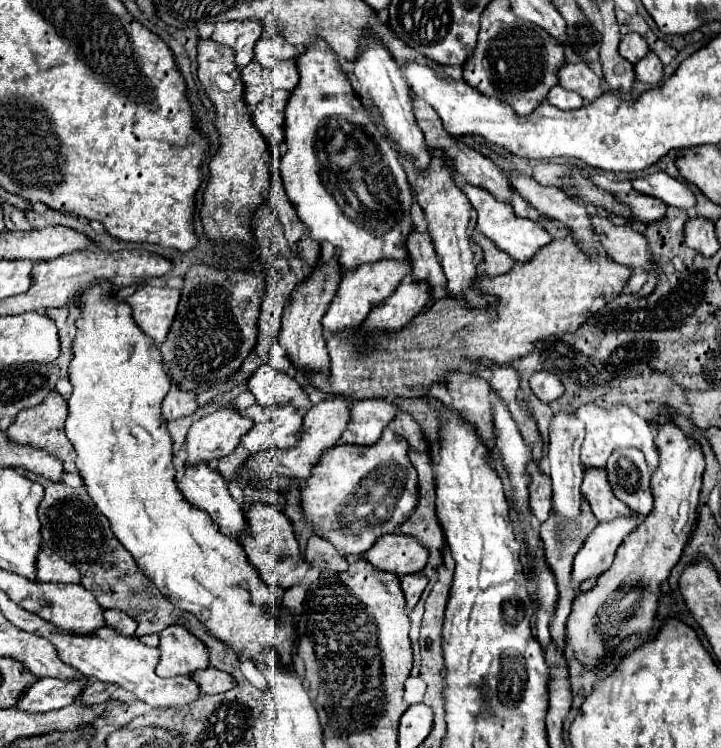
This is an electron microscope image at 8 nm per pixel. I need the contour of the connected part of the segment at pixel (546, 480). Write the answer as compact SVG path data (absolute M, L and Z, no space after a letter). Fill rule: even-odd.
M534 461L528 463L528 473L532 477L530 485L528 485L528 491L530 491L530 497L528 497L528 507L530 507L530 513L540 521L544 523L550 515L550 501L552 501L552 487L550 487L550 477L540 473L540 469L536 467Z

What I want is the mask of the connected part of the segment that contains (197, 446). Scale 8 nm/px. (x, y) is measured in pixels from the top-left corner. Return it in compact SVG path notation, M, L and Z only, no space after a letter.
M218 409L200 421L196 421L186 437L188 463L196 465L200 461L212 461L230 455L240 437L252 429L252 419L242 417L238 409Z

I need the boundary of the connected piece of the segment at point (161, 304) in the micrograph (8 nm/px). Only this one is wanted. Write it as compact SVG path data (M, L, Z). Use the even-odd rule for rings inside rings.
M140 287L134 295L130 295L128 305L132 307L134 321L138 327L150 335L156 345L164 343L168 329L176 317L176 309L180 303L180 289L170 287Z

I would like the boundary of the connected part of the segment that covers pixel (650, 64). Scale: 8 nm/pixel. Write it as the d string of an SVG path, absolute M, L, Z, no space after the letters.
M652 51L640 63L636 63L634 69L636 69L636 79L640 79L642 83L648 83L648 85L658 85L664 75L664 71L662 71L664 65Z

